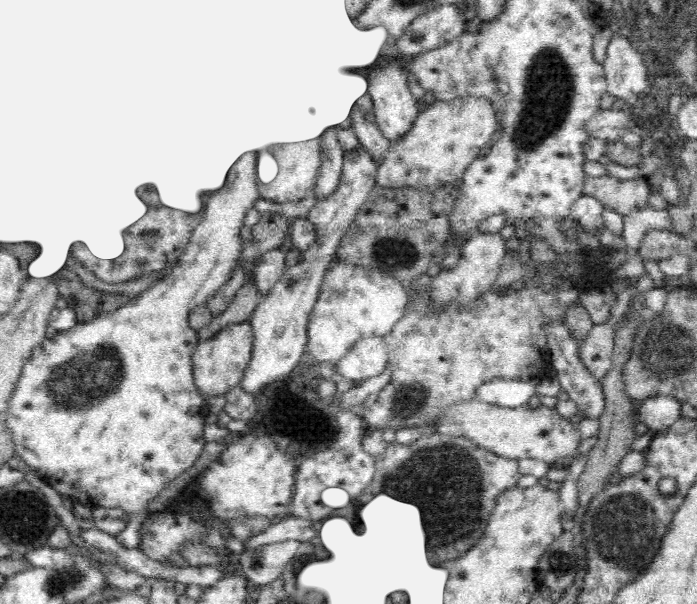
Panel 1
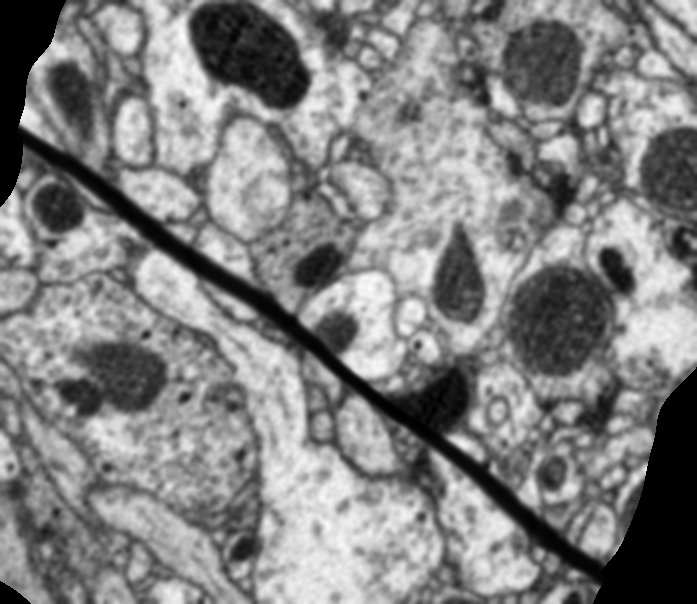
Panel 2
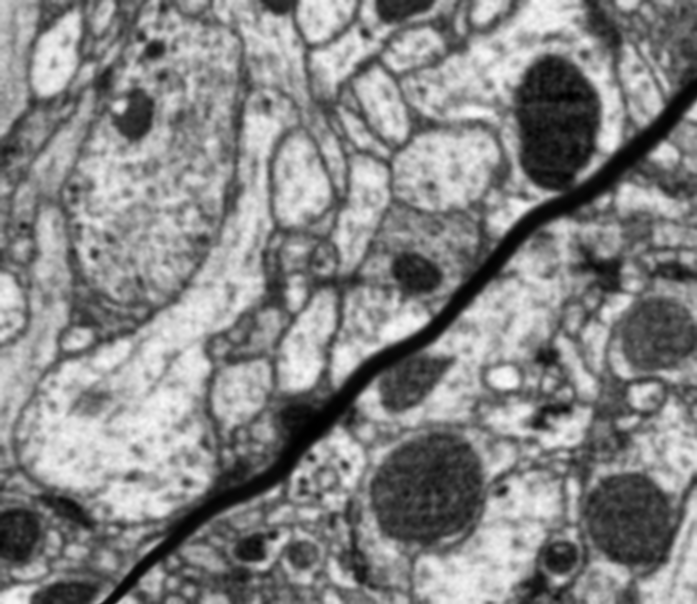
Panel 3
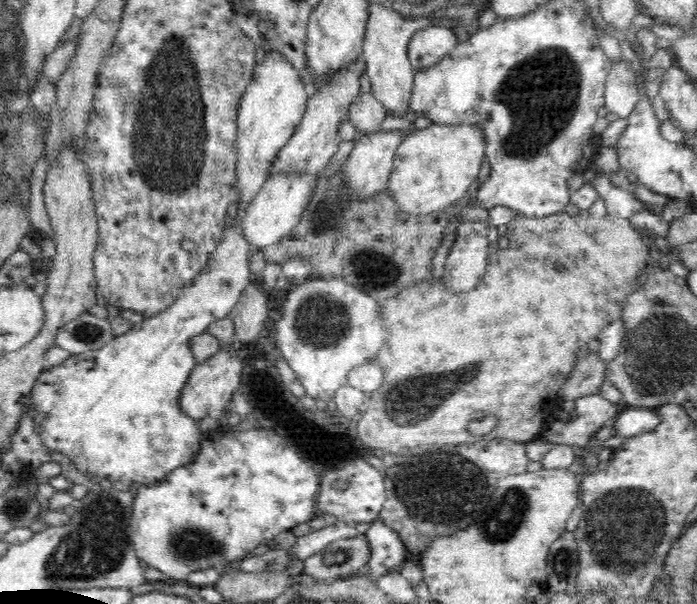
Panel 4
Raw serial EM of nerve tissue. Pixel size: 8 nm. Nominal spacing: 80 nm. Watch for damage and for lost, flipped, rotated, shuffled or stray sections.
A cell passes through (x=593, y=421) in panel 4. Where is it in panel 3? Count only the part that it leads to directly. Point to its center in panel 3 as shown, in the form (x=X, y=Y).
(x=588, y=387)

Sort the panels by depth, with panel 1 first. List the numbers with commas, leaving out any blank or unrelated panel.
1, 3, 2, 4

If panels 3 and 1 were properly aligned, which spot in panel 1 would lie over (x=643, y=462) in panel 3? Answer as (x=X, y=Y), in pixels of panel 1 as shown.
(x=642, y=481)

